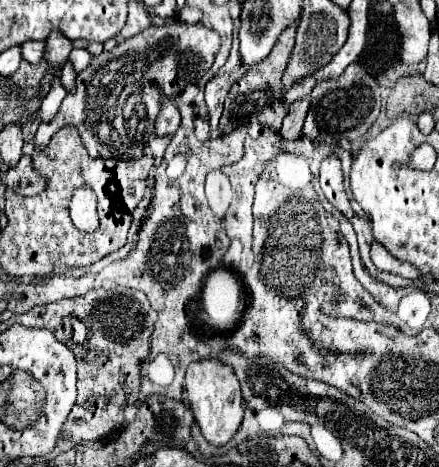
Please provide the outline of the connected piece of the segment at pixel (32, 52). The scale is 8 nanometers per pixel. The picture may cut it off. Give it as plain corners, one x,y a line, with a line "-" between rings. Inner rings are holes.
26,42
22,46
22,50
24,50
24,60
28,60
32,64
40,64
44,60
46,42

